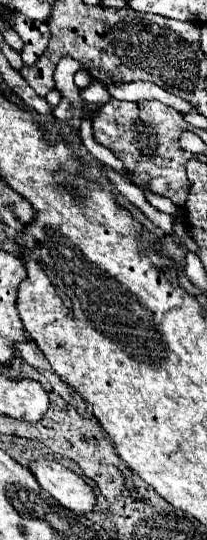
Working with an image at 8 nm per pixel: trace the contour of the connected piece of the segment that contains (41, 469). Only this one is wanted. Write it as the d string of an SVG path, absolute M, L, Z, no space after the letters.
M31 461L29 471L35 475L41 489L45 489L65 509L71 509L79 515L95 509L95 495L91 487L79 475L65 469L57 461Z

